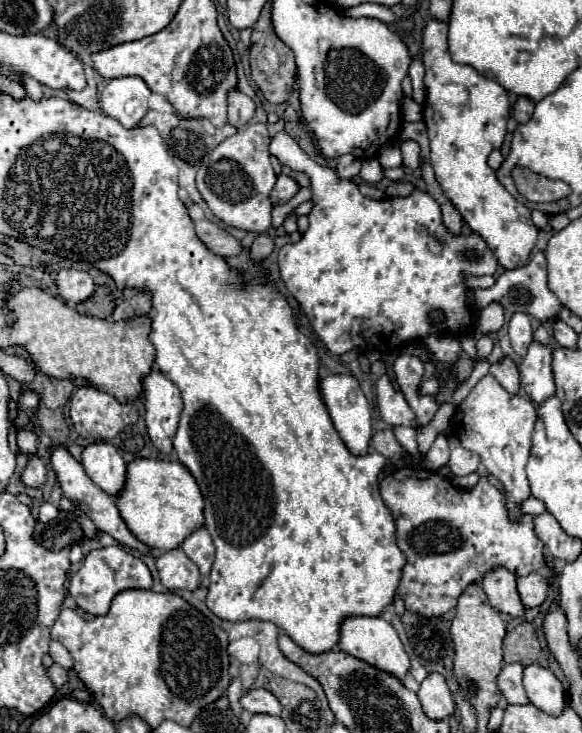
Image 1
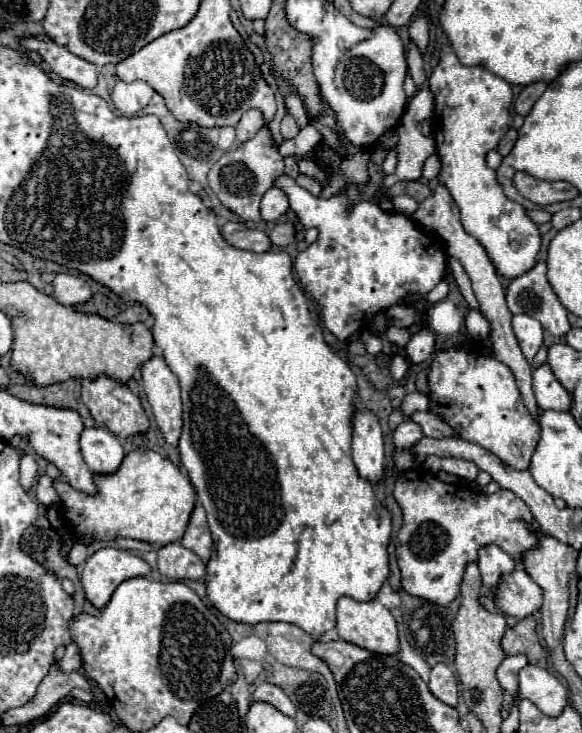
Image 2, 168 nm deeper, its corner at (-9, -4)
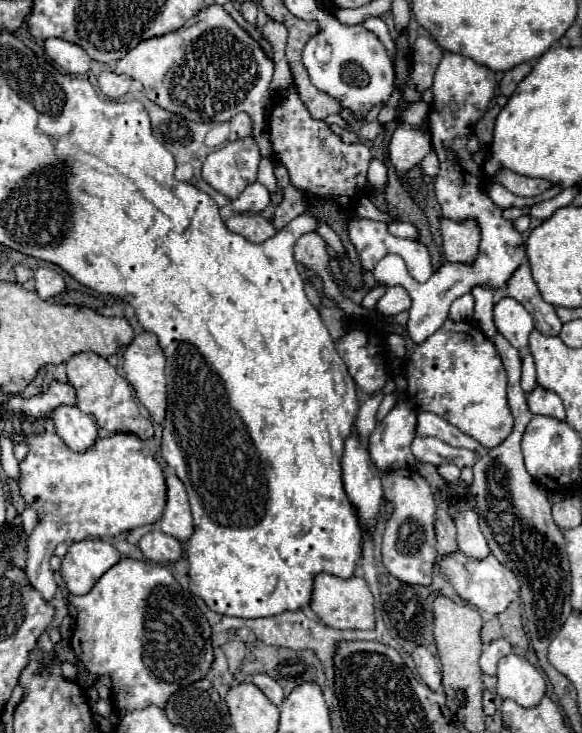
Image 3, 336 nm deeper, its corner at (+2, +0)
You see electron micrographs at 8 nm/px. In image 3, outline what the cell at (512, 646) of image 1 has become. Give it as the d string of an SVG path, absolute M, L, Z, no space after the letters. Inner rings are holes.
M512 602L506 612L498 614L494 620L488 620L484 622L484 628L482 628L482 642L484 644L490 644L498 638L504 638L512 644L514 648L514 654L518 656L526 656L528 652L528 638L524 634L524 628L522 628L522 616L520 616L520 602Z

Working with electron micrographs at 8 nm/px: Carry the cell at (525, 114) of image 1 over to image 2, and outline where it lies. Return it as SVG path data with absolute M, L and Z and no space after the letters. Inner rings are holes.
M541 80L541 82L527 84L527 86L519 92L519 96L517 96L517 100L515 100L515 112L521 114L521 116L527 116L529 110L533 108L535 100L543 94L543 88L547 88L547 84L545 84L543 80Z

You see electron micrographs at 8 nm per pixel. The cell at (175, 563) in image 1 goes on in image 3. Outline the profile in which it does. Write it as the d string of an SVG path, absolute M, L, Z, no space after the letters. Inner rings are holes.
M152 530L146 536L142 536L138 546L140 546L144 558L150 562L156 562L156 564L178 562L182 558L182 544L176 538L164 534L160 530Z

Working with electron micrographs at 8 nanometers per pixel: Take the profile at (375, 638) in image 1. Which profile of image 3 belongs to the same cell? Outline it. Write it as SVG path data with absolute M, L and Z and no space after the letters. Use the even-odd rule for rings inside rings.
M320 574L316 576L314 582L314 592L312 592L312 610L316 616L330 628L338 630L372 630L376 626L374 618L374 598L366 586L366 582L358 576L352 580L340 580L336 576Z

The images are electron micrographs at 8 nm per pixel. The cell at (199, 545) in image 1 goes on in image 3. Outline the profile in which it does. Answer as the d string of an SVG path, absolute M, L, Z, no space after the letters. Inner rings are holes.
M174 474L166 476L166 484L168 484L168 502L164 516L160 520L160 530L164 534L174 536L180 542L188 542L194 532L194 520L186 488Z

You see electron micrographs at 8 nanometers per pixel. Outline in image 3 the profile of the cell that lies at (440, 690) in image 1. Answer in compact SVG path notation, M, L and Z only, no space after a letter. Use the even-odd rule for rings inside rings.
M418 646L412 652L412 658L416 662L416 668L418 668L422 682L430 690L440 690L440 686L442 686L442 666L440 666L438 658L430 650L426 650L424 646Z

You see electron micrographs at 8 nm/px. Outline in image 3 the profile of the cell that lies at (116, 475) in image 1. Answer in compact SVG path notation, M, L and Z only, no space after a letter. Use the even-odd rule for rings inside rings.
M76 406L56 408L56 412L52 412L52 422L56 434L74 452L86 452L98 440L98 426L94 424L92 416L82 414Z

